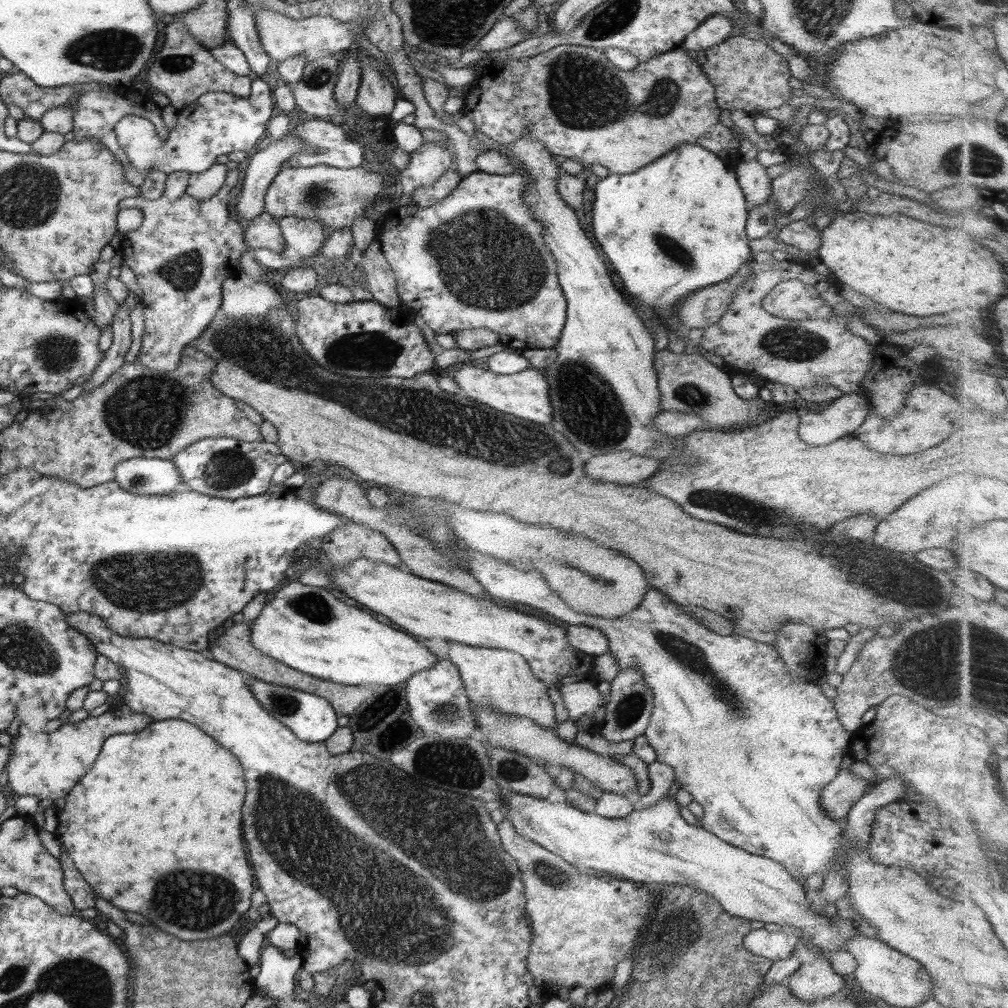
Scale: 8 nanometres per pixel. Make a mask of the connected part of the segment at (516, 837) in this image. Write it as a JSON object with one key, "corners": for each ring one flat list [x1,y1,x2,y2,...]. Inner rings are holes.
{"corners":[[508,818,497,824,503,849,516,861,521,872,522,884,526,890,526,910,530,916,532,946,528,956,528,970,540,992,558,997,560,990,571,991,577,986,588,991,600,985,608,986,614,978,616,964,632,959,634,942,638,940,648,914,658,901,655,887,634,883,628,879,600,874,597,876,579,871,575,866,557,854,542,848,532,840,520,836]]}

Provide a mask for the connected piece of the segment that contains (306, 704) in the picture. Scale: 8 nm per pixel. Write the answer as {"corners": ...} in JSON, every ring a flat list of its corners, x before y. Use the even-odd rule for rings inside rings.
{"corners":[[247,675,245,679,259,704,304,742,317,743,325,741,338,728,337,714,325,698,288,686,270,684]]}

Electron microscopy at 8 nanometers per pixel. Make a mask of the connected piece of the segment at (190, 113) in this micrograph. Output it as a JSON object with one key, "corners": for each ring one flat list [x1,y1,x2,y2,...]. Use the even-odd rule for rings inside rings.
{"corners":[[254,77,248,98,222,91,202,94,192,106,179,112,176,126,169,129,165,139,157,133,152,121,135,115,120,119,115,133,131,165,141,173,150,170,162,171,167,175,176,171,201,173,208,170,221,154,228,155,234,150,253,153,258,138,266,132,269,122,277,113,270,89,266,81]]}

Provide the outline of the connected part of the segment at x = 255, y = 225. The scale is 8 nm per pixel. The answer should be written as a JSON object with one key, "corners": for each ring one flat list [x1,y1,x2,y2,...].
{"corners":[[263,212,249,221,243,237,249,249,279,252,285,248,285,238,277,218]]}

